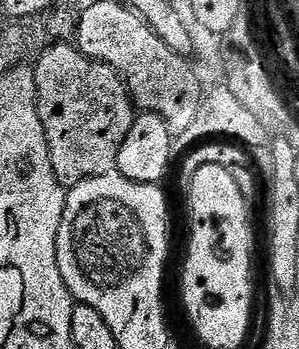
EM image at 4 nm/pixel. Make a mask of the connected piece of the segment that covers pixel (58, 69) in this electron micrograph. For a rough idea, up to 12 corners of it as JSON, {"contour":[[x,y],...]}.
{"contour":[[76,45],[33,70],[51,168],[110,173],[135,103]]}

